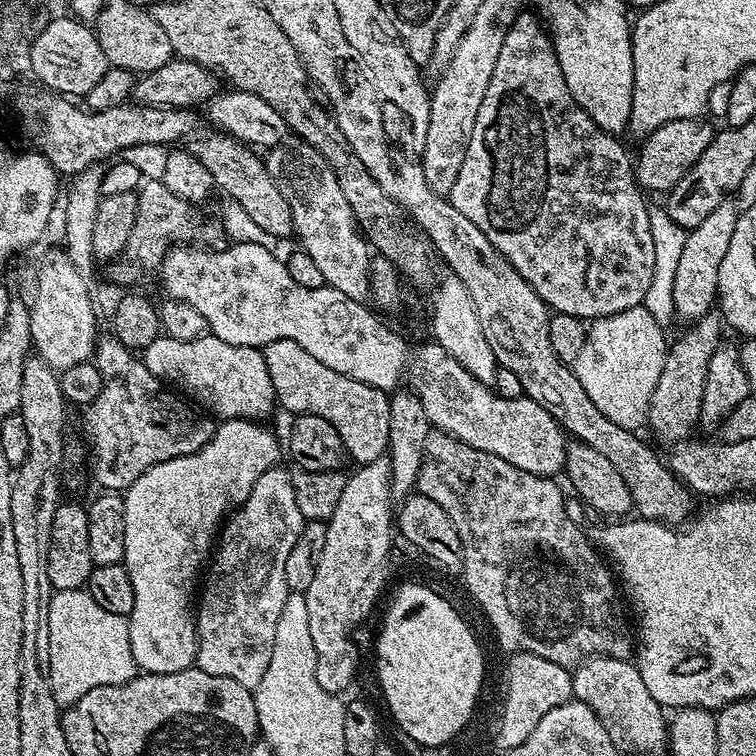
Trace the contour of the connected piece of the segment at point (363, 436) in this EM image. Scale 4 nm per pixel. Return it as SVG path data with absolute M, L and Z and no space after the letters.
M279 340L264 345L262 349L266 368L270 370L270 380L274 382L276 403L282 409L291 414L303 414L326 418L334 430L338 430L338 438L342 438L345 453L356 459L357 465L369 464L381 459L388 451L388 439L390 438L390 396L383 388L375 388L366 382L358 382L346 374L338 374L338 370L330 370L310 350L302 350L298 342L293 340Z

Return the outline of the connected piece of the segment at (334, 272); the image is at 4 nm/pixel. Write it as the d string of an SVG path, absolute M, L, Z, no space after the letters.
M284 142L279 147L269 147L263 162L290 206L295 235L300 235L299 247L314 258L327 287L342 290L346 298L367 301L373 259L370 245L360 231L350 210L350 202L346 202L346 194L342 194L342 186L338 186L338 178L334 170L330 170L326 158L322 158L314 146L295 143Z

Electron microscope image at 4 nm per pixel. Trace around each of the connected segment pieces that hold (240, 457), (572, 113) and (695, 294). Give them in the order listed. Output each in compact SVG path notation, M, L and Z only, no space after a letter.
M225 420L217 427L216 433L212 436L212 440L206 442L206 446L202 446L202 450L198 450L194 454L183 456L182 458L167 460L158 466L154 466L150 470L146 470L146 474L139 476L123 493L124 505L126 506L126 550L124 551L122 563L124 569L130 574L130 583L134 586L134 610L128 620L130 650L134 654L134 662L141 673L174 674L178 670L186 670L187 668L193 667L196 663L194 597L197 595L198 581L202 576L202 568L199 568L199 564L202 563L201 565L203 565L205 561L209 559L210 553L214 548L214 541L217 539L226 517L235 512L241 504L244 504L246 498L250 498L250 490L254 486L254 482L258 482L258 478L262 478L262 474L266 474L266 470L277 467L279 460L276 459L279 458L280 452L282 456L281 441L279 444L279 442L276 441L275 434L272 433L270 429L263 428L264 426L263 423L254 420Z
M531 11L528 12L522 13L512 25L507 25L504 45L498 54L498 62L494 62L494 74L490 78L486 98L482 98L482 106L478 109L474 134L470 134L470 146L466 146L466 158L462 158L462 170L458 170L458 179L454 181L450 199L454 207L462 210L462 214L466 214L466 218L470 218L470 222L474 222L474 226L478 226L478 230L490 238L500 255L512 263L514 270L522 274L525 282L544 299L553 313L570 314L585 322L601 320L622 310L641 307L646 290L650 290L650 278L654 278L654 239L648 212L650 204L644 201L645 193L636 182L634 160L630 152L628 156L627 150L616 141L619 139L613 133L597 128L586 110L574 102L566 86L566 78L562 78L562 66L558 66L552 37L548 35L545 25Z
M732 202L719 204L703 222L688 232L686 246L679 257L678 270L674 277L675 319L695 322L717 303L718 266L722 266L722 257L730 246L730 238L734 235L734 226L738 222L740 212Z

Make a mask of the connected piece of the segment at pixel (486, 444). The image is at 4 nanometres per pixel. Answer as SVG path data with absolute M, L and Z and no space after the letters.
M428 342L416 360L414 391L420 397L422 406L426 410L429 425L435 426L439 431L448 432L454 438L478 450L489 452L498 458L506 458L510 466L518 466L518 470L526 470L535 476L552 478L557 475L555 472L558 474L564 472L564 459L569 441L558 421L538 402L528 399L525 395L513 400L496 395L489 385L478 382L478 378L474 378L464 369L462 362L446 354L446 350L442 350L442 346L434 342Z

